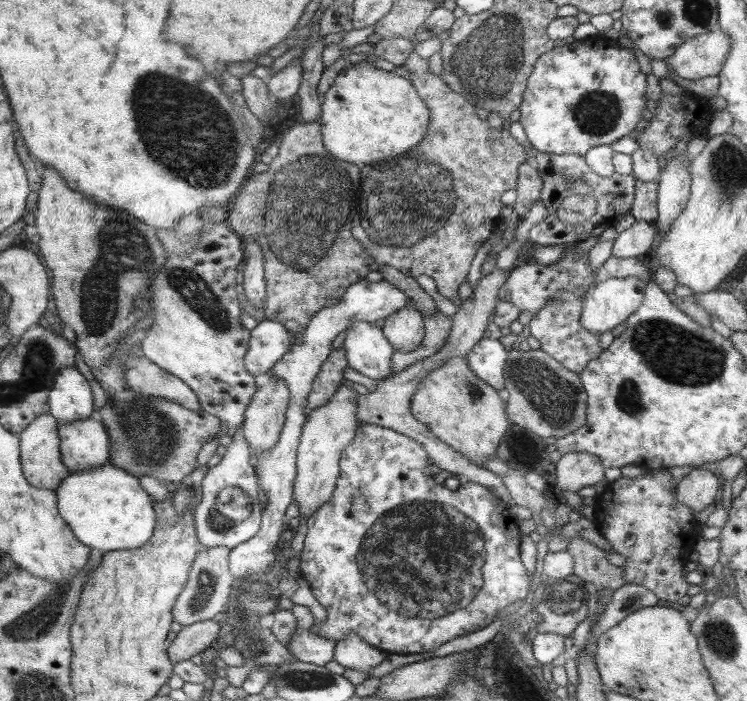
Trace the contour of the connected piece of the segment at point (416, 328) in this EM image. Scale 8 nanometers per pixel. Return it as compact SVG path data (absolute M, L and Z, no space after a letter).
M401 307L384 318L382 333L390 341L394 351L409 353L422 344L425 323L422 314L411 307Z

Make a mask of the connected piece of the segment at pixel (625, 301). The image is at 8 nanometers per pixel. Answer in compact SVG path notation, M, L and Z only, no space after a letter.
M625 276L625 278L609 278L605 281L595 283L583 298L581 303L581 326L593 334L603 334L607 330L615 328L617 324L622 324L627 317L630 317L642 304L645 296L646 282L635 276Z

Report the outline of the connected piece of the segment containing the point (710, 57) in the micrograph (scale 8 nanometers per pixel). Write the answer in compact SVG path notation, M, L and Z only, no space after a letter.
M719 28L689 38L666 57L665 64L679 78L694 80L718 76L730 56L731 38Z

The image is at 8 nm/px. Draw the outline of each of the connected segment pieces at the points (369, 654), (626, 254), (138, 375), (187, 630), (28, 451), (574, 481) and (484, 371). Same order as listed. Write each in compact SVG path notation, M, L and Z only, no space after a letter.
M349 633L342 641L336 642L333 661L347 670L357 670L370 677L369 672L378 666L388 654L369 646L357 634Z
M635 221L615 238L611 255L616 258L638 258L648 252L655 240L655 233L656 228L652 222Z
M144 356L125 358L126 386L135 390L135 394L147 396L163 396L169 402L179 403L187 410L196 411L201 408L197 395L187 387L182 379L161 370Z
M217 619L192 623L181 627L175 638L168 644L166 654L174 665L177 662L206 652L211 646L217 645L220 624Z
M43 414L19 434L22 442L22 465L27 480L39 489L51 489L57 492L63 481L70 475L70 470L63 462L62 437L59 422L55 415Z
M587 452L562 454L554 466L555 486L561 491L577 492L604 478L602 460Z
M488 337L474 344L464 357L467 365L482 379L482 382L494 390L501 391L505 386L503 369L506 366L507 354L508 351L497 339Z

